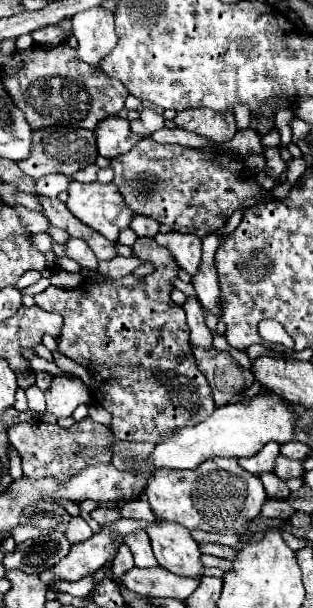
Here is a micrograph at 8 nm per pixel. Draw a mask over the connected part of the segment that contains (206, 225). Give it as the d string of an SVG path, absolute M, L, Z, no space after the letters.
M117 115L99 121L99 127L93 133L99 155L111 159L111 169L115 171L113 183L119 187L125 205L137 215L153 217L155 221L171 227L171 231L205 237L207 233L221 229L237 205L247 209L249 205L259 203L259 199L251 197L263 189L251 179L221 169L215 163L215 155L205 155L197 149L187 149L181 145L161 145L151 137L142 139L131 133L127 119Z

